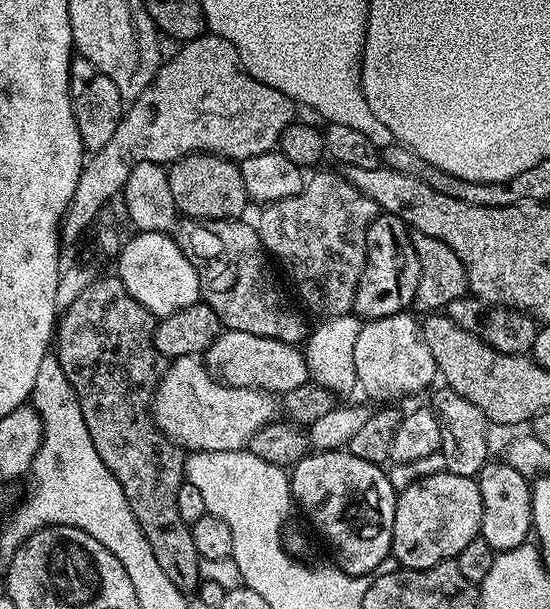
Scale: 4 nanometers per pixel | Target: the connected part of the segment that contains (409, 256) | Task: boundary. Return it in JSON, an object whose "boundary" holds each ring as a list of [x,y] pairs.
{"boundary":[[[377,215],[368,231],[368,257],[356,291],[355,315],[369,321],[411,309],[419,278],[418,254],[411,245],[408,225],[397,216]]]}

